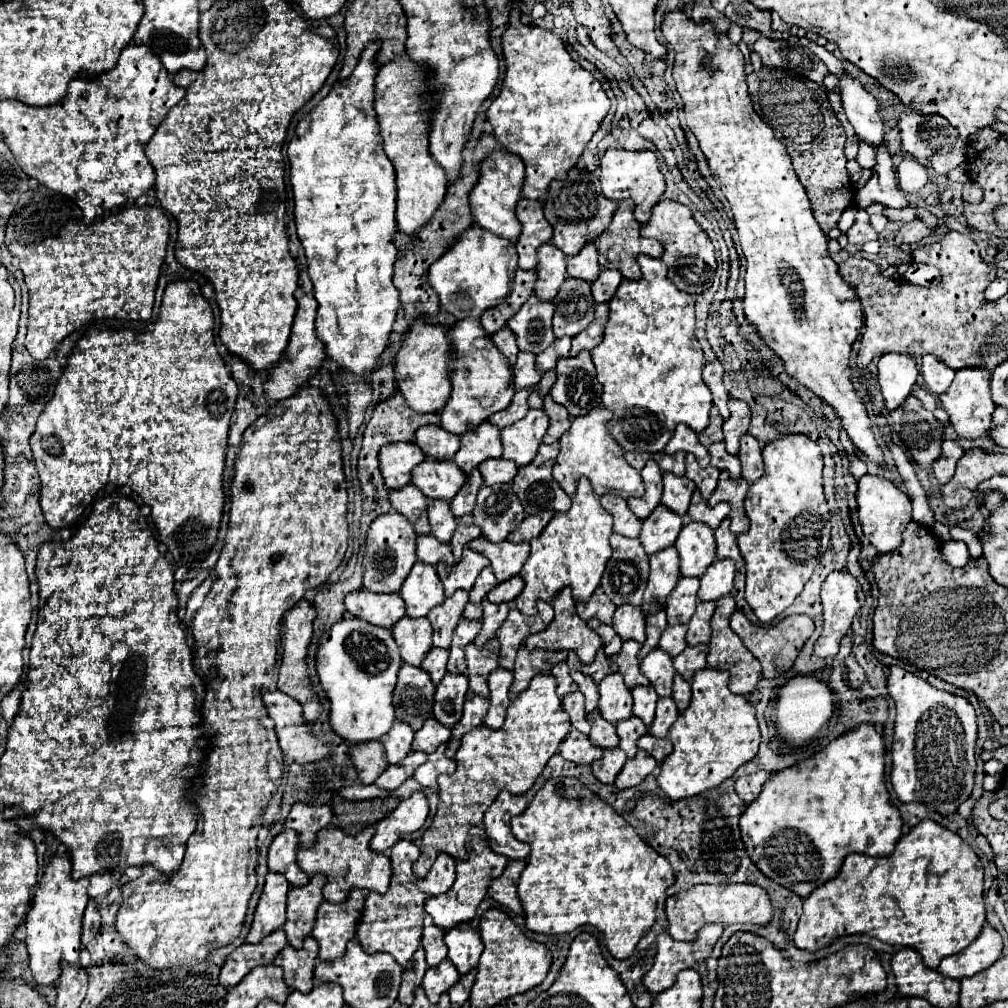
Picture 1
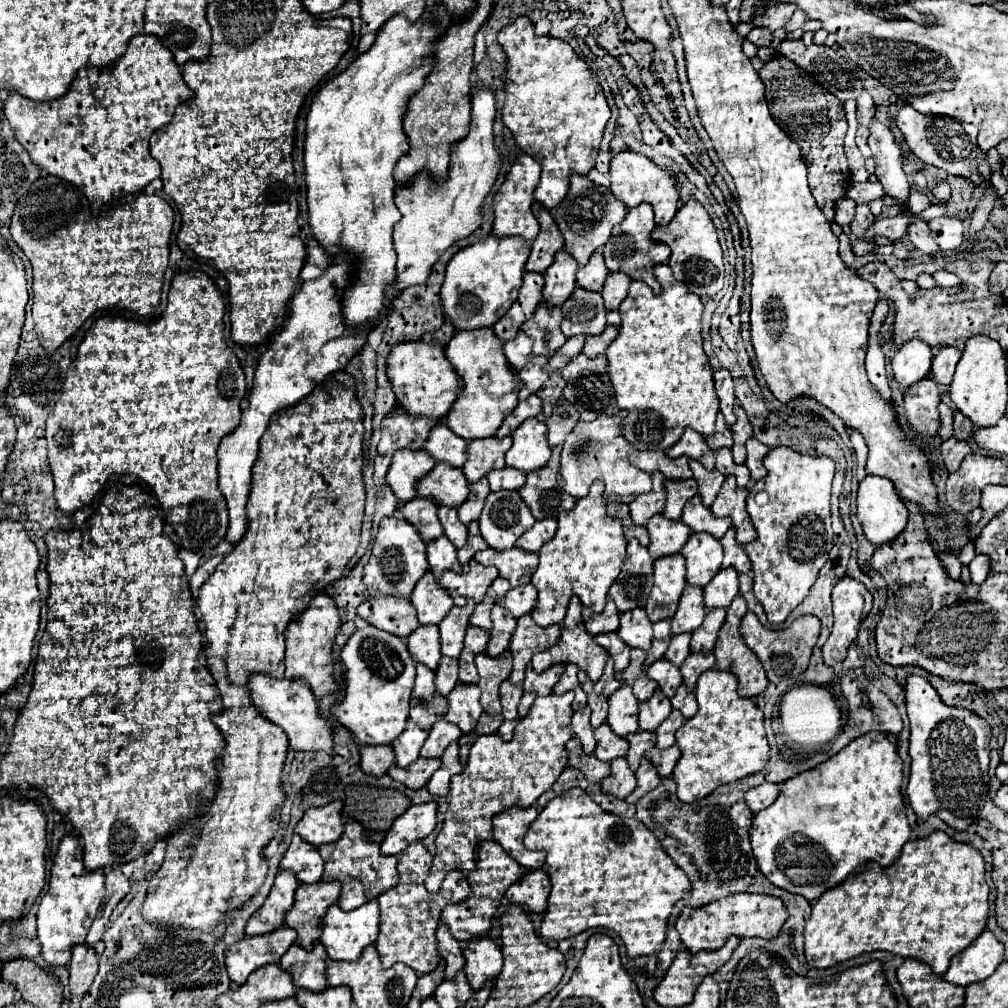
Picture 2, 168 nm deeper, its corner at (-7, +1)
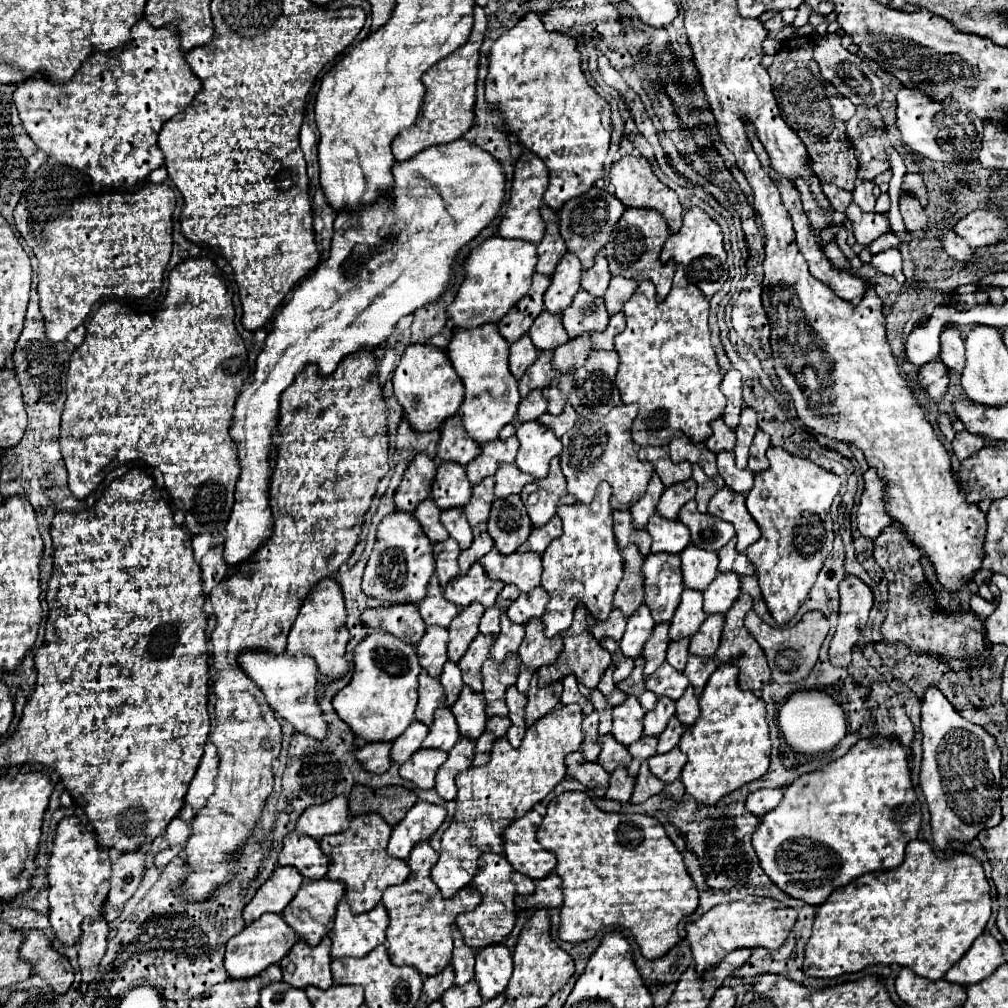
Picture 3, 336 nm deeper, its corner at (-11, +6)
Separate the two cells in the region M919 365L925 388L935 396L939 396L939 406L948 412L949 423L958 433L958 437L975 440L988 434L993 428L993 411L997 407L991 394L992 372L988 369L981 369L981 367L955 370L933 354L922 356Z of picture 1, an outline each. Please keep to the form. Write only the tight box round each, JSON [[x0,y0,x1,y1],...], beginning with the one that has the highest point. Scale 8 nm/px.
[[919,354,955,396],[939,367,995,440]]

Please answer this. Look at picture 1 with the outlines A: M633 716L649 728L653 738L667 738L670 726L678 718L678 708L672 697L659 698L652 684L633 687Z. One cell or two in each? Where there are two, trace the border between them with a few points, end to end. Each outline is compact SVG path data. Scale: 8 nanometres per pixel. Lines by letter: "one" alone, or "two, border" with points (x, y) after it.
A: two, border (658, 697), (654, 709), (654, 718), (649, 727)

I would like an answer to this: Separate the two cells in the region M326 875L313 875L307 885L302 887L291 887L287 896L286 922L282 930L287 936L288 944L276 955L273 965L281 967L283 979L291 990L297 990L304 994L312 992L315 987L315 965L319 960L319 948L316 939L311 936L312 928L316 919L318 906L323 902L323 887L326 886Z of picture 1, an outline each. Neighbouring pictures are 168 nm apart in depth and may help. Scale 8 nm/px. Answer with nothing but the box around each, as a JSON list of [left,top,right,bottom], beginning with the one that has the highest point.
[[281,874,326,949],[273,936,319,994]]

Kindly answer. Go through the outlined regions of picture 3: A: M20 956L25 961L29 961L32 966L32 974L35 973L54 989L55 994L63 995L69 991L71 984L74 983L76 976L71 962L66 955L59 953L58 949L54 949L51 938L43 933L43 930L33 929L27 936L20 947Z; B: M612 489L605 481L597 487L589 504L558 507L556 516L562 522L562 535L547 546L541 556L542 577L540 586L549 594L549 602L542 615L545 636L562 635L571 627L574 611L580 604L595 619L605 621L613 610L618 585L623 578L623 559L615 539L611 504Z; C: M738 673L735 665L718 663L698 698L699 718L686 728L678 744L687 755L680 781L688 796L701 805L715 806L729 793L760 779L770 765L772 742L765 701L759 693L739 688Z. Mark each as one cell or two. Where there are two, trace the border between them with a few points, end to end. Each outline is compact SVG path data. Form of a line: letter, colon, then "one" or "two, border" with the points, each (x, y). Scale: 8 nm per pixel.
A: one
B: one
C: one

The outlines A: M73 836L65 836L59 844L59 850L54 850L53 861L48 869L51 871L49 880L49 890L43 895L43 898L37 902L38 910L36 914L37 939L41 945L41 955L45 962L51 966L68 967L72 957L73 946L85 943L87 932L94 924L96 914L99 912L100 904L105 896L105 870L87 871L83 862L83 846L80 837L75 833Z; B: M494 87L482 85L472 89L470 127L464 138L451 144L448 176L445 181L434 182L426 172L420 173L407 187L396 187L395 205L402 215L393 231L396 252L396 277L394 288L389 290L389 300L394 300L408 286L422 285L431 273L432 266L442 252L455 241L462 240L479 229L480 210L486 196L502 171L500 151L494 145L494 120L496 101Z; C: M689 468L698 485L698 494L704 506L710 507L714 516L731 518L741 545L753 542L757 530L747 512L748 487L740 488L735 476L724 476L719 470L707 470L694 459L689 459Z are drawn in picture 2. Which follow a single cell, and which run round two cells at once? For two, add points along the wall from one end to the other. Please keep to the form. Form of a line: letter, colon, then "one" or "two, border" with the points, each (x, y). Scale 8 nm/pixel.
A: one
B: one
C: two, border (726, 477), (717, 492), (710, 506)

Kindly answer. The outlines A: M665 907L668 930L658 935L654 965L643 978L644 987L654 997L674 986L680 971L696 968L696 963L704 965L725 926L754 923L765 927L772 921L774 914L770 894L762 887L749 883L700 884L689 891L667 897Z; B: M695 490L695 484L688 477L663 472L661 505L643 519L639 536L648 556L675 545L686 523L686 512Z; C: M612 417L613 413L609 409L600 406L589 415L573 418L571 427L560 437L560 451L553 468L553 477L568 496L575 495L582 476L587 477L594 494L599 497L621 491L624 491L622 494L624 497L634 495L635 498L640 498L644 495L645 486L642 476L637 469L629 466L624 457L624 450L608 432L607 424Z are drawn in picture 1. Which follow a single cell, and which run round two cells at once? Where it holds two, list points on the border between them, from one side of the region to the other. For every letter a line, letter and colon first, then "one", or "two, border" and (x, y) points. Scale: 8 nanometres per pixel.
A: two, border (724, 926), (719, 923), (708, 923), (693, 941), (676, 940), (666, 932)
B: two, border (661, 504), (673, 513), (685, 517)
C: one

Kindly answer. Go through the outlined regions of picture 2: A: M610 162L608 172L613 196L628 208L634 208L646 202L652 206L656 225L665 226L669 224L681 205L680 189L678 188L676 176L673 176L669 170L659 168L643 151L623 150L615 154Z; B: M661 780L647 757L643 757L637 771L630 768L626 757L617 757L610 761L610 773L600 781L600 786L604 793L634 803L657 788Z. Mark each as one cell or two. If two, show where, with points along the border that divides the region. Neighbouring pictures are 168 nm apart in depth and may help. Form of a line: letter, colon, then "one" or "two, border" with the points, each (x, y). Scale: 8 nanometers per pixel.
A: one
B: two, border (634, 771), (635, 786), (625, 798)

